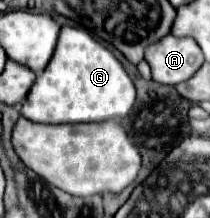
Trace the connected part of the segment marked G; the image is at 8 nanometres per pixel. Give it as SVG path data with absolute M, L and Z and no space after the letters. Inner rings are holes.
M64 25L48 67L36 77L28 91L28 107L22 115L36 123L88 123L128 115L136 89L120 61L81 25Z

